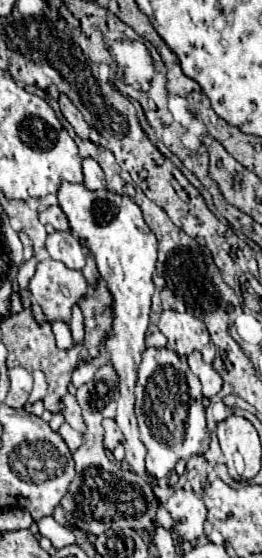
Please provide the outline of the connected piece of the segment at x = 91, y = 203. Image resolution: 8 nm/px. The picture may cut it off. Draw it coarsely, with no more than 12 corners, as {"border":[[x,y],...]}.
{"border":[[64,182],[58,202],[114,296],[116,422],[144,476],[134,416],[156,236],[138,204]]}

